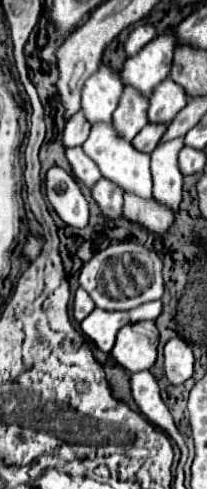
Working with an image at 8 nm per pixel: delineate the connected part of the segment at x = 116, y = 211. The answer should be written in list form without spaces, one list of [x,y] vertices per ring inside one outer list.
[[[101,178],[93,188],[93,198],[109,220],[117,220],[123,210],[123,190],[107,178]]]

